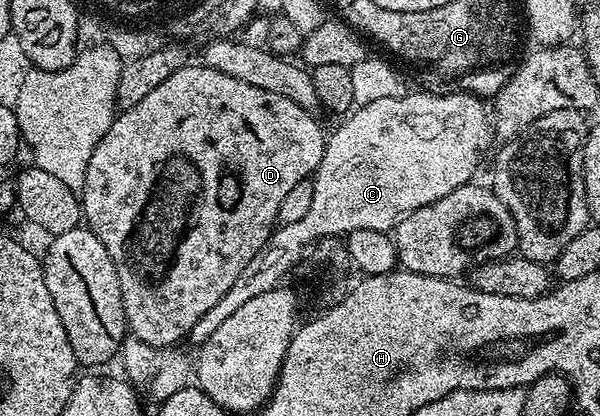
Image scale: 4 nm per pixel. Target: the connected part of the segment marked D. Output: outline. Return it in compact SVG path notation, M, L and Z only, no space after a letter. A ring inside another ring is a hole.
M203 66L180 68L174 74L170 74L170 78L162 82L162 86L150 90L150 94L142 98L142 102L138 102L132 108L123 109L115 117L90 157L84 188L79 197L86 227L99 238L102 246L106 246L116 267L122 290L124 318L133 337L142 339L156 348L179 345L179 340L183 341L187 337L190 326L194 326L194 322L198 322L198 318L202 318L202 314L206 314L210 306L214 306L224 297L226 290L234 286L234 278L238 278L238 274L246 270L246 264L263 252L265 244L277 227L280 207L282 202L286 202L286 194L290 194L294 186L309 179L322 162L326 132L320 129L316 118L313 113L307 112L282 94L250 86L250 82L242 82L230 74L222 74L218 70L210 70Z

